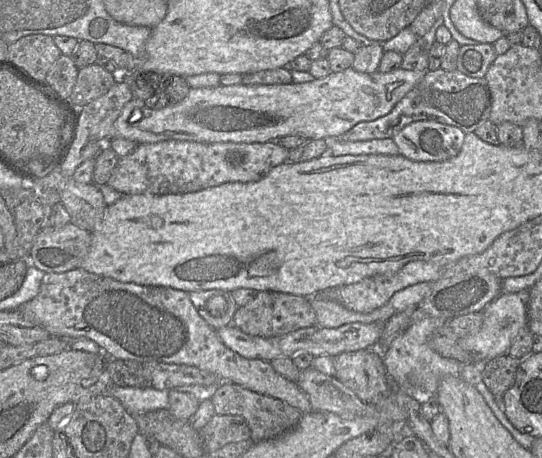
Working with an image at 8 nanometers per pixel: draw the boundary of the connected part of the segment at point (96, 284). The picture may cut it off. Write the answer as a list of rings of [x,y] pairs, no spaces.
[[[74,269],[63,273],[46,273],[38,295],[16,310],[27,320],[48,331],[51,337],[66,340],[88,338],[97,343],[103,354],[108,357],[141,364],[160,362],[192,366],[212,373],[225,382],[284,401],[302,414],[314,412],[307,394],[296,382],[278,374],[270,362],[247,359],[228,349],[219,339],[216,331],[200,316],[186,291],[120,282],[83,269]]]

